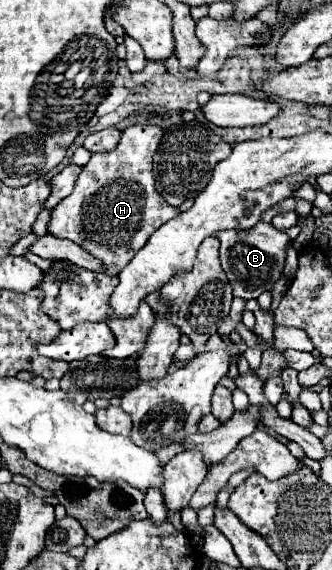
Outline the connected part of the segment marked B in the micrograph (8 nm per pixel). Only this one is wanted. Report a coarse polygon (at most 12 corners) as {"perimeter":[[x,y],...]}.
{"perimeter":[[267,222],[215,236],[243,300],[281,278],[291,238]]}

